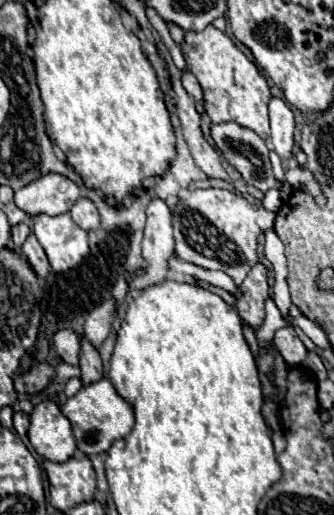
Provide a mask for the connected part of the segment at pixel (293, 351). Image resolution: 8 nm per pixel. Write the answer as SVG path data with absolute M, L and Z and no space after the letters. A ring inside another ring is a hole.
M286 325L286 327L280 329L280 331L276 331L272 343L276 345L276 349L280 351L280 355L284 357L284 361L286 361L288 365L300 365L300 363L304 361L304 357L306 357L306 347L304 347L304 343L296 337L294 327L290 327L290 325Z

